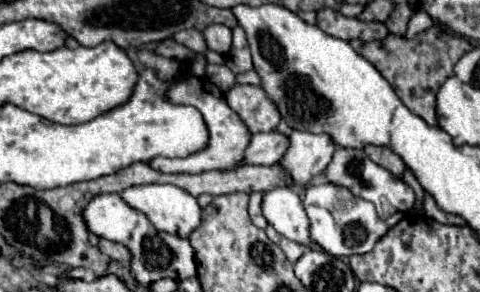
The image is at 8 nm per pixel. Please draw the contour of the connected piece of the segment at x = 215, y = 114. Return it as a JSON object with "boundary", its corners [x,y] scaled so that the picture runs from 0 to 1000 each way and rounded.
{"boundary":[[[404,260],[371,295],[358,295],[350,308],[350,336],[367,356],[396,356],[421,384],[438,452],[438,486],[421,521],[408,521],[388,541],[321,541],[313,555],[321,582],[354,596],[421,596],[438,582],[483,582],[500,568],[500,541],[508,541],[508,500],[517,500],[517,473],[525,473],[525,459],[517,459],[517,432],[508,432],[508,418],[492,404],[492,384],[471,356],[467,322],[450,288],[442,288],[433,267]]]}

